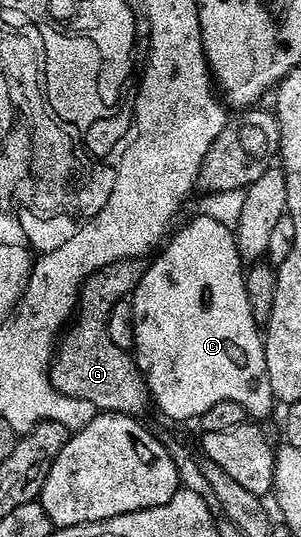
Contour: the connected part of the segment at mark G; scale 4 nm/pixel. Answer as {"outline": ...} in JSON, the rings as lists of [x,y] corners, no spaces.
{"outline":[[[143,258],[118,260],[83,279],[83,284],[79,287],[79,299],[75,301],[74,313],[66,325],[65,331],[58,337],[49,369],[51,385],[68,401],[84,400],[85,403],[92,404],[95,410],[123,412],[125,408],[123,400],[144,399],[146,401],[148,399],[147,382],[135,365],[134,355],[121,350],[121,346],[115,345],[113,338],[109,338],[109,314],[113,314],[113,306],[117,306],[119,300],[128,299],[134,293],[147,266],[148,261]]]}

